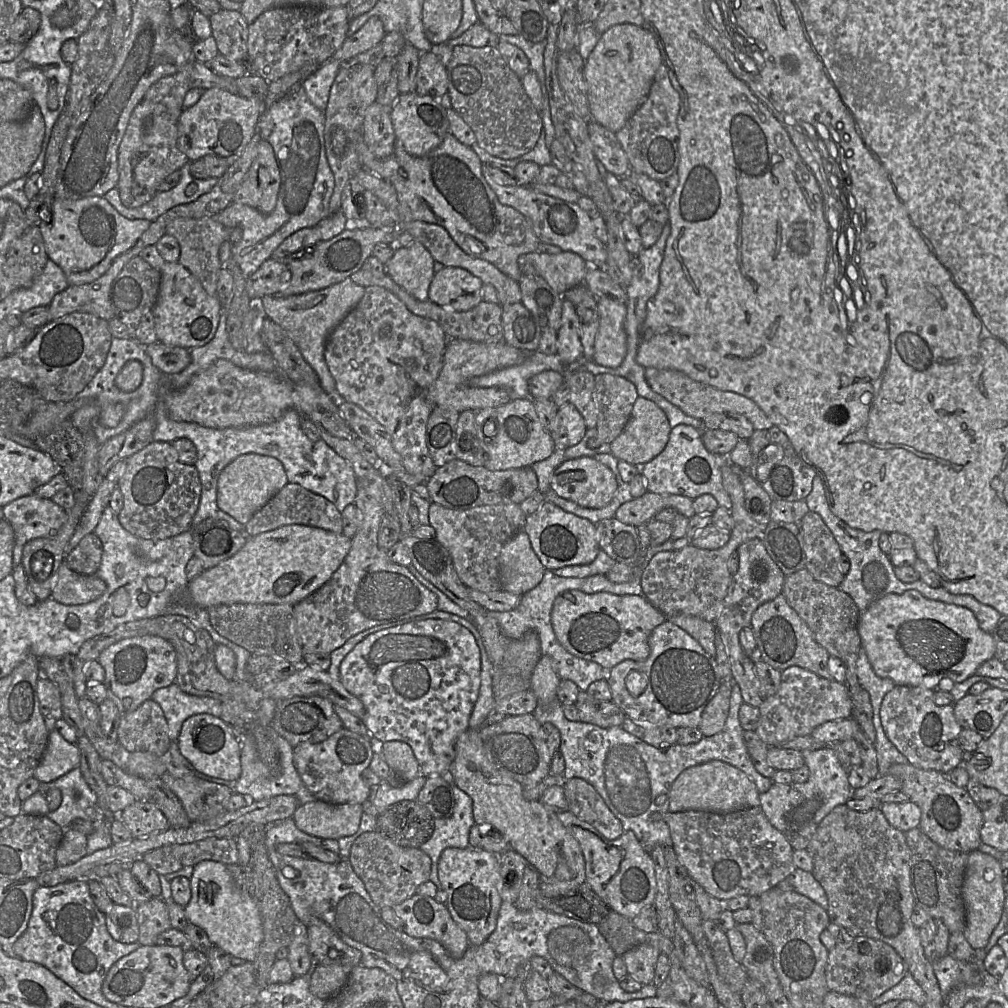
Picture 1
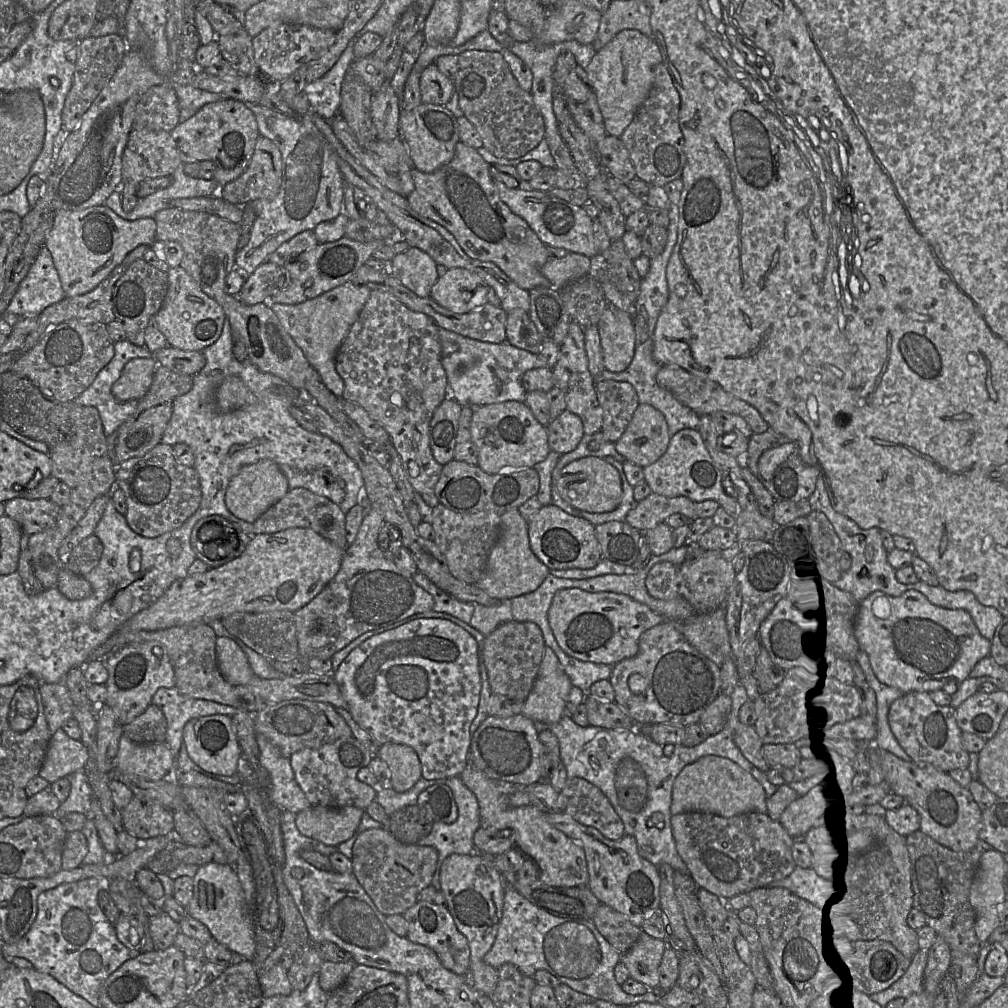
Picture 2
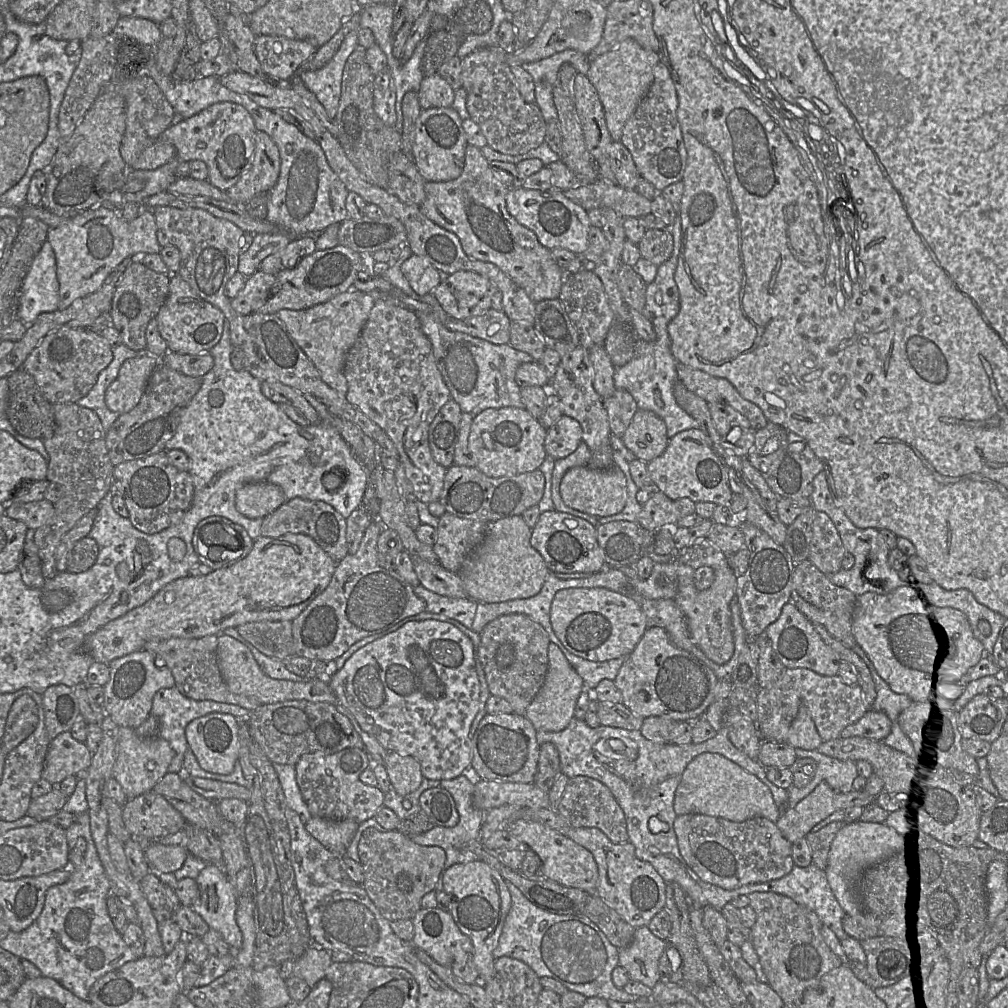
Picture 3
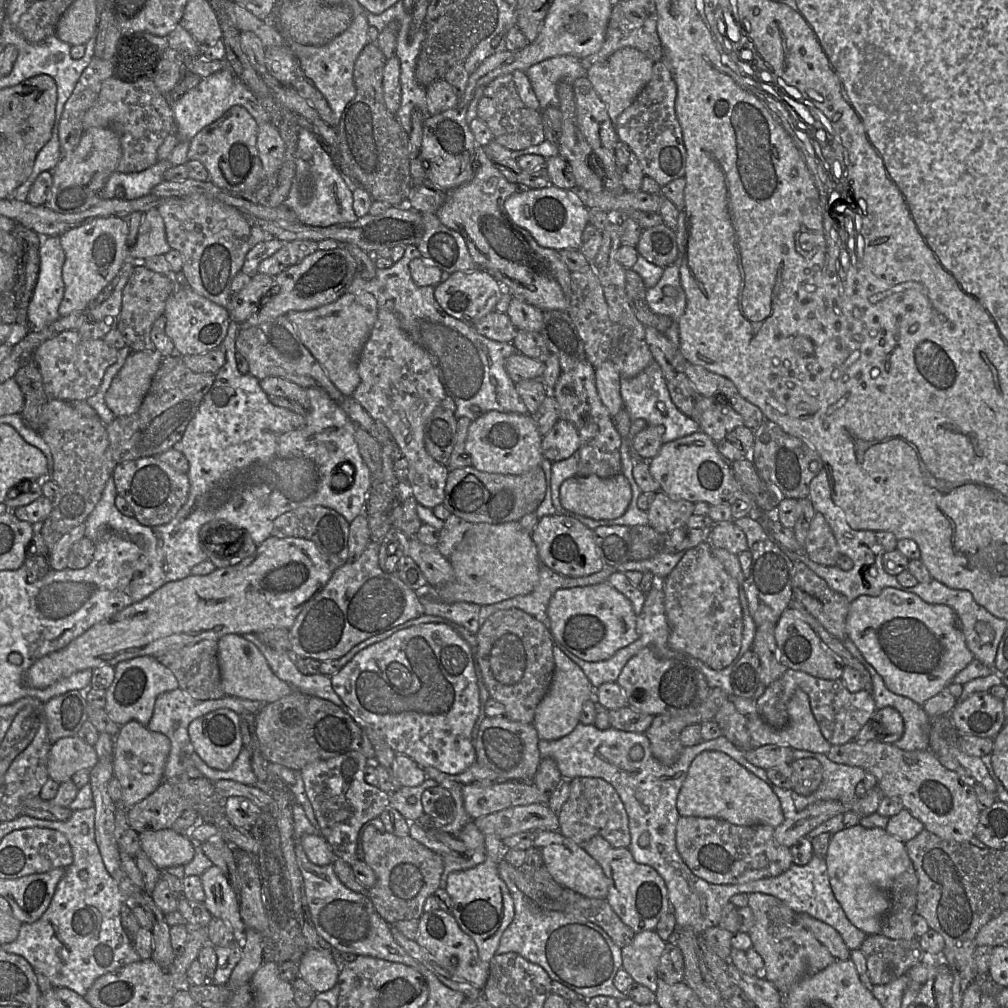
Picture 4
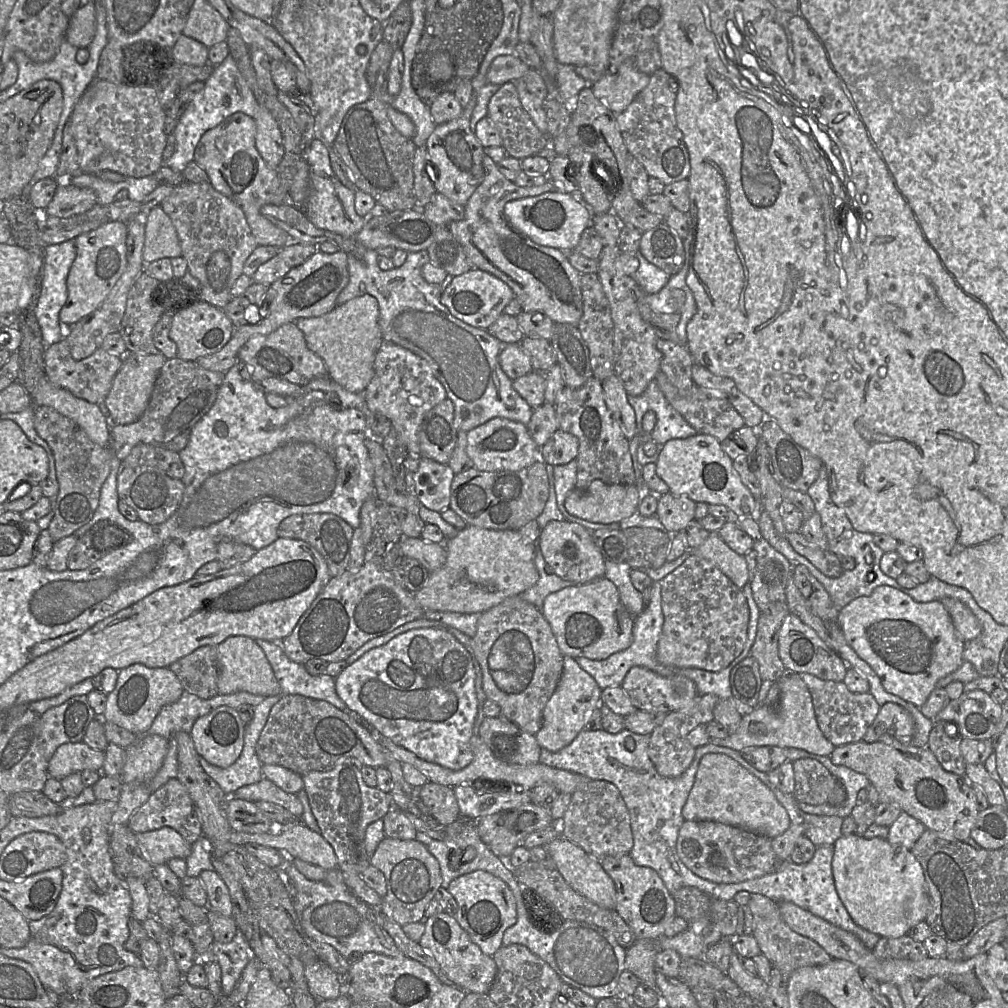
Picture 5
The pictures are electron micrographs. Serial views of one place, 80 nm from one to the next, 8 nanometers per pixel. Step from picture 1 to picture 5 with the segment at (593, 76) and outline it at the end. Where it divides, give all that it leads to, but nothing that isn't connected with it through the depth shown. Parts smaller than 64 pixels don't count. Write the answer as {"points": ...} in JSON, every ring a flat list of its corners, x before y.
{"points":[[624,61,616,73,606,72,590,85,594,95,615,114,624,111,649,83,650,76,640,72,631,61]]}

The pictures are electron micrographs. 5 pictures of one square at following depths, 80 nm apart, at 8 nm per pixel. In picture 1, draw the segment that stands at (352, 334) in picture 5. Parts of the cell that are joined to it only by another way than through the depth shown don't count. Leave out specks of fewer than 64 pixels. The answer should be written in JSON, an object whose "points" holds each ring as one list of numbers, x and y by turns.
{"points":[[348,277,321,290,287,297,266,295,257,301,264,315,288,333,317,374,321,387,332,398,340,399,340,396,336,390,335,379,324,358,325,345,331,332,358,304,364,293,365,287,355,284]]}

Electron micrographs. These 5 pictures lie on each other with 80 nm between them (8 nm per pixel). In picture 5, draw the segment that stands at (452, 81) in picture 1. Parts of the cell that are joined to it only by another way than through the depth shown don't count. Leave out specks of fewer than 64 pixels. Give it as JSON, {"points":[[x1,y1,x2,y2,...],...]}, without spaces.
{"points":[[514,82,502,84,491,97,488,104,487,117,498,129,502,138,502,147,509,156,522,160,537,155,550,145,550,138,543,134,535,125,527,111,523,108]]}

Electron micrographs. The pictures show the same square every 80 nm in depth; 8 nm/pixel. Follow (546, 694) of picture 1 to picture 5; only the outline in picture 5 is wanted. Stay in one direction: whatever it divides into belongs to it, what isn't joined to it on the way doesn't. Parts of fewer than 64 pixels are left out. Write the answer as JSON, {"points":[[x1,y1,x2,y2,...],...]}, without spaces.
{"points":[[570,656,563,657,563,671,558,685,543,710,543,722,535,738,541,748,557,752,569,745,585,729,588,715,601,703,602,689,595,679]]}

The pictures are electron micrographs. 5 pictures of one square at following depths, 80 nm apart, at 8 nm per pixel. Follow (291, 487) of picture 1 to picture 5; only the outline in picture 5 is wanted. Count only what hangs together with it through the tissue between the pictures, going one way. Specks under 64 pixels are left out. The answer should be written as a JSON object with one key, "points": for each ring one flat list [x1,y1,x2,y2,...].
{"points":[[331,513,298,514,285,518,278,527,281,538,300,539,312,545,326,561,331,577,348,570,354,529,342,518]]}

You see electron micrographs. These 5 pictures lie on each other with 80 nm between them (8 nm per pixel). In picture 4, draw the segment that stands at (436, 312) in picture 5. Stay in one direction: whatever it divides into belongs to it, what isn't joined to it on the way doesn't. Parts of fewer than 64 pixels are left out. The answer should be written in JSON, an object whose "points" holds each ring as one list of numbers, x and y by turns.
{"points":[[408,245,404,250,403,257,391,267,376,268,373,279,365,280,355,275,347,292,370,293,375,297,379,308,395,313,401,329,431,358,447,396,456,404,459,419,469,418,469,413,474,417,482,416,480,411,472,410,479,403,501,401,507,399,505,394,513,392,519,396,515,383,505,369,506,359,517,352,513,344,490,340,476,332,471,324,448,315,435,299,435,287,417,286,411,277,409,263,421,257,417,247]]}

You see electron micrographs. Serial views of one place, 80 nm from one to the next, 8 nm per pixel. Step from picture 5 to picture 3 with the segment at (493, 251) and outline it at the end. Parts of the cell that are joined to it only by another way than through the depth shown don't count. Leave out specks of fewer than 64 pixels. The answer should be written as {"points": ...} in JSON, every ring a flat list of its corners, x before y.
{"points":[[468,144,465,150,465,163,461,175,454,180,445,182,426,181,426,198,419,208,428,219,456,234,468,257,496,265,522,288,533,302,559,298,567,273,552,257,550,249,539,242,535,233,520,224,508,212,505,202,508,192,509,188,495,176,480,148]]}

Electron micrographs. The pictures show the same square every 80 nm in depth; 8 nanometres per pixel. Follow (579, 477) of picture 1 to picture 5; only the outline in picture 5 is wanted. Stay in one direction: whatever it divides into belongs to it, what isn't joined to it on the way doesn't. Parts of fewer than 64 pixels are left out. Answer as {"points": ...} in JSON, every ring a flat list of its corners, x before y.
{"points":[[594,480,586,490,575,488,565,499,566,510,592,523,610,524,632,516,640,504,635,485,608,485]]}

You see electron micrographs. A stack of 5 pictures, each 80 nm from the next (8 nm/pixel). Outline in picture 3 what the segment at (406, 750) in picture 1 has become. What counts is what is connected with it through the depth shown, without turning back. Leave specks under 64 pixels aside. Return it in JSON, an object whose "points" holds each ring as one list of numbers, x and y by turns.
{"points":[[391,751,387,753,383,764,391,787,400,795,417,790,424,779,420,763,412,756]]}

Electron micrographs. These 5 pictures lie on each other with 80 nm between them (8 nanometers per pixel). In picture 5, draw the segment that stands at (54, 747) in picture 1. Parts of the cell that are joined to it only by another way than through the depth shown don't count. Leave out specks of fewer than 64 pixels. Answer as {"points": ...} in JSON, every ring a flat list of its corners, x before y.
{"points":[[82,742,60,745,48,761,48,776,62,780,84,770,102,772,105,755]]}

